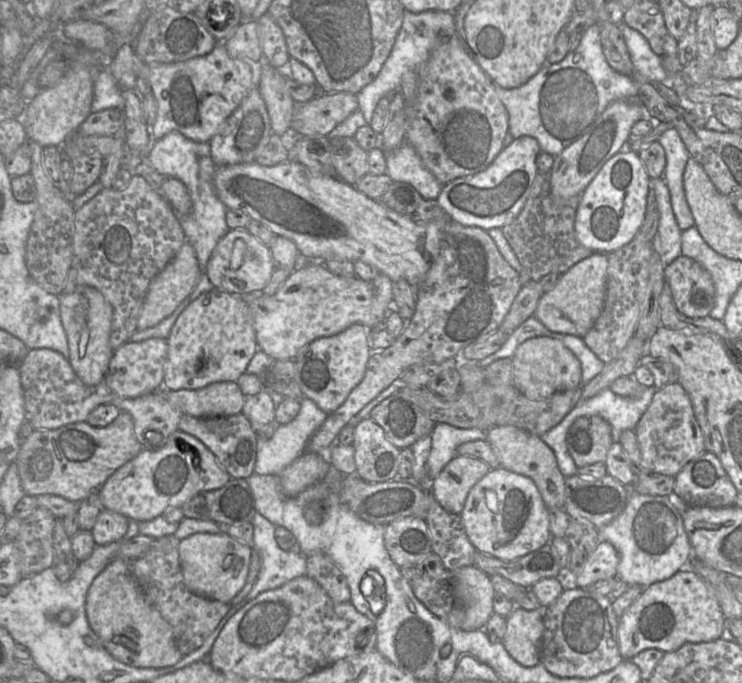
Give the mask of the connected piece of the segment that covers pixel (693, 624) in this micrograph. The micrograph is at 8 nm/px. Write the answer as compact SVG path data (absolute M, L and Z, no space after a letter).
M678 571L669 579L644 588L639 598L618 618L618 648L623 660L630 660L649 648L668 653L686 643L717 640L721 637L724 626L725 617L712 587L693 571Z

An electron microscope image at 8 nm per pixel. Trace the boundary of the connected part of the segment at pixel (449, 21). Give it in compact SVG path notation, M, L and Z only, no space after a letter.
M405 9L402 26L398 32L392 50L384 62L380 72L372 82L367 84L360 90L359 93L356 94L359 103L359 110L363 113L368 124L370 124L374 110L382 97L390 96L391 102L391 94L399 90L403 74L409 69L418 69L418 67L429 58L432 50L436 46L453 36L457 36L453 12L442 10L425 10L419 13L414 13Z

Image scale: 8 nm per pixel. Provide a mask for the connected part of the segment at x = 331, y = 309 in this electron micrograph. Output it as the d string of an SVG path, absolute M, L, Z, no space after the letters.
M319 263L292 271L273 295L262 291L239 295L253 313L258 349L275 360L294 360L310 342L336 335L353 324L362 324L372 331L383 326L388 315L374 296L371 282L357 276L334 275Z

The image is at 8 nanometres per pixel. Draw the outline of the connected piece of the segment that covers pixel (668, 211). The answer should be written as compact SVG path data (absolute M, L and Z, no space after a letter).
M663 180L654 184L659 222L657 234L652 241L653 250L660 255L663 265L666 267L676 258L682 255L681 233L671 206L670 193Z

